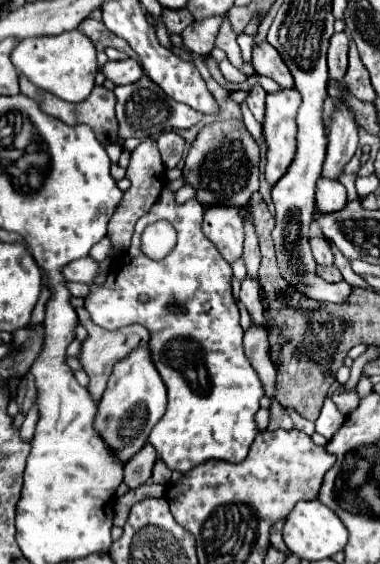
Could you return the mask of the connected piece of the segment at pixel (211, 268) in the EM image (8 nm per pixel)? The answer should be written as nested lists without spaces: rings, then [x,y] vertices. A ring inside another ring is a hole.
[[[163,187],[149,213],[137,221],[127,253],[111,263],[107,281],[103,285],[91,285],[91,291],[85,297],[85,309],[99,327],[117,329],[139,323],[151,331],[153,363],[167,385],[169,403],[165,415],[153,427],[149,443],[157,449],[157,455],[167,463],[169,469],[177,469],[181,473],[187,473],[189,469],[211,459],[227,463],[245,461],[257,435],[253,415],[257,413],[259,401],[265,395],[259,375],[243,351],[243,327],[239,323],[239,309],[231,293],[231,265],[201,233],[201,221],[203,205],[197,199],[177,203],[175,191]],[[157,219],[167,219],[177,229],[177,247],[165,257],[165,261],[151,261],[139,251],[143,229]]]

